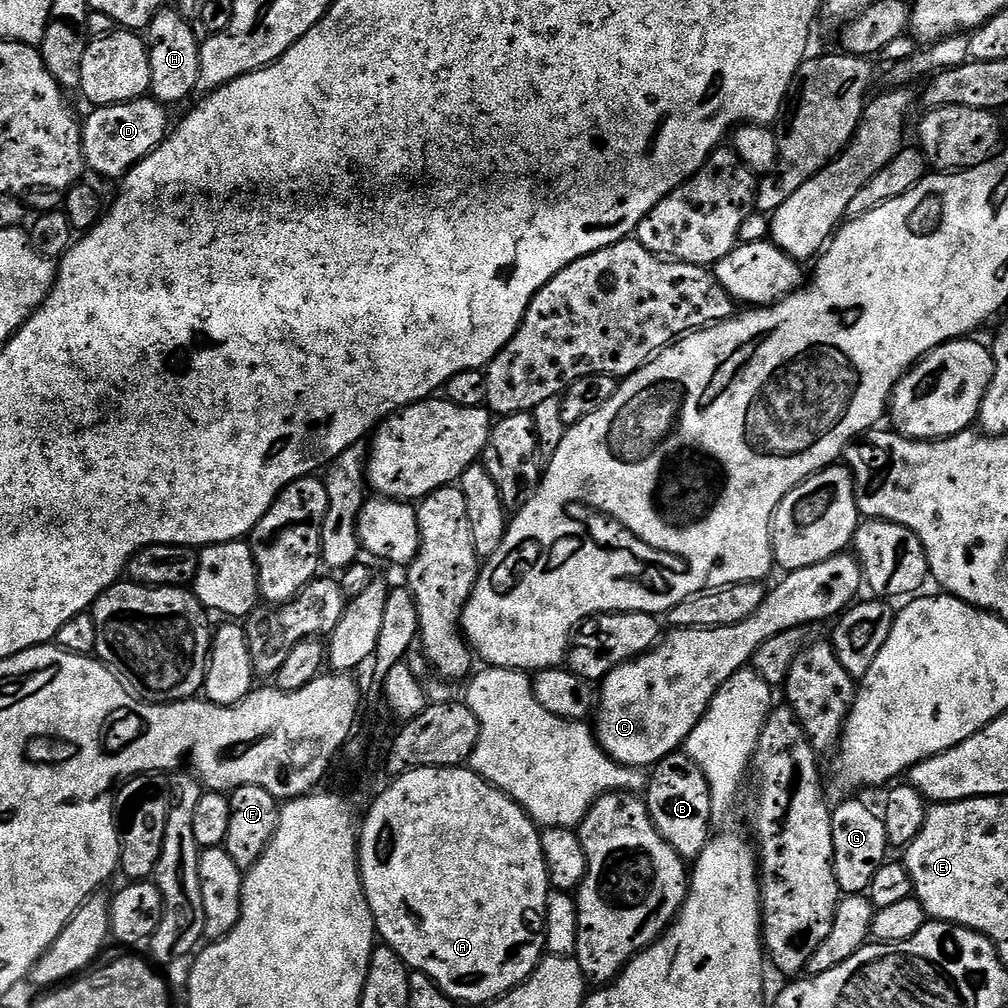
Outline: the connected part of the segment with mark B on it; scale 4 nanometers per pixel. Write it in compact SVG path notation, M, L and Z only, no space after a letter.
M680 750L659 760L646 780L646 803L658 834L662 834L666 842L670 842L681 860L695 861L710 839L708 827L713 827L714 824L710 786L700 767Z

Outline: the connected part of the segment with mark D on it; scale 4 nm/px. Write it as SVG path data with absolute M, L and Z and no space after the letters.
M141 98L125 104L111 104L105 108L96 106L82 124L84 137L84 162L100 176L123 177L140 160L164 141L170 131L169 109L159 100Z

